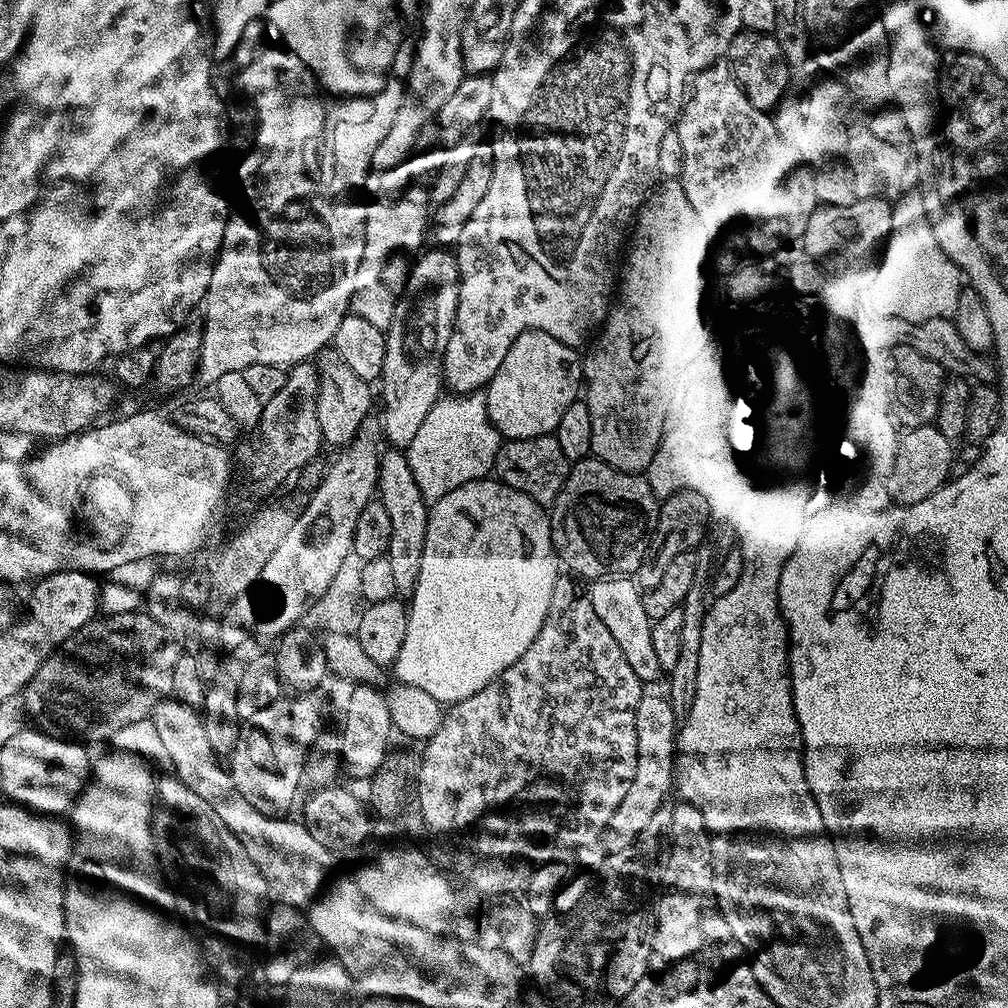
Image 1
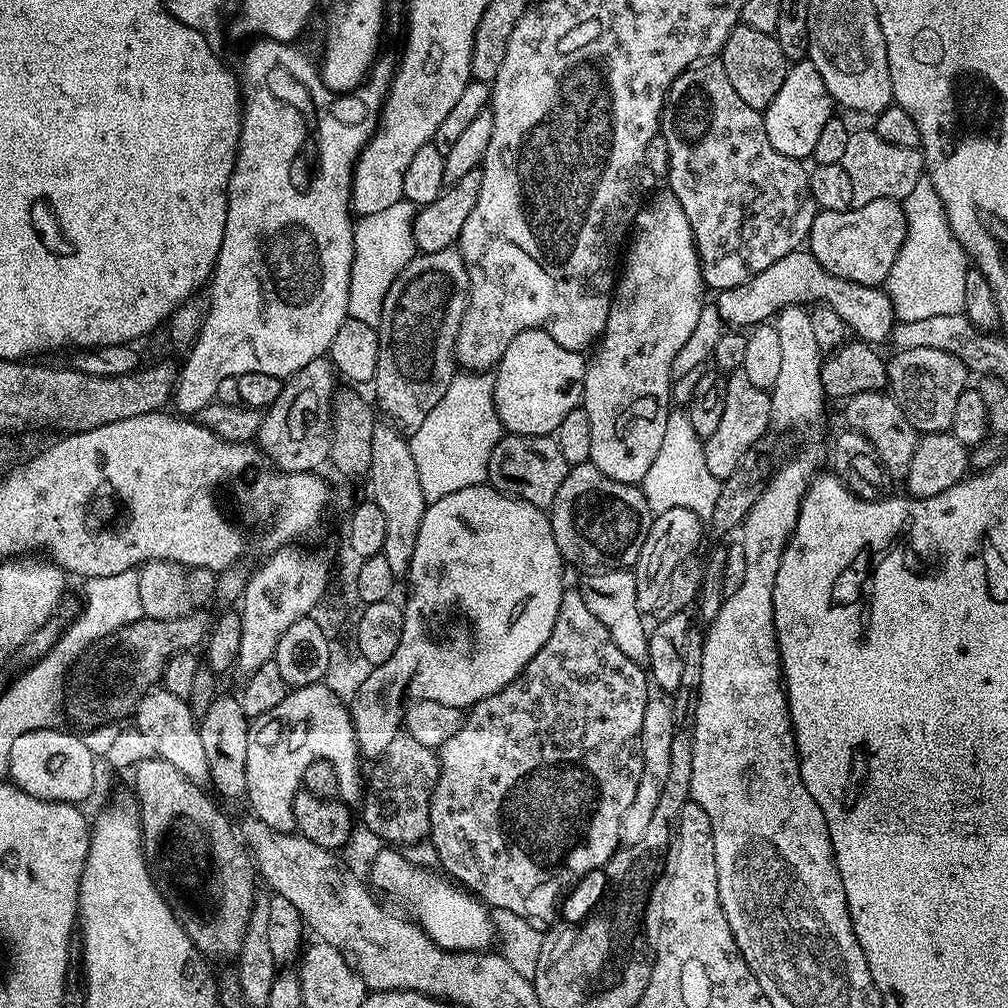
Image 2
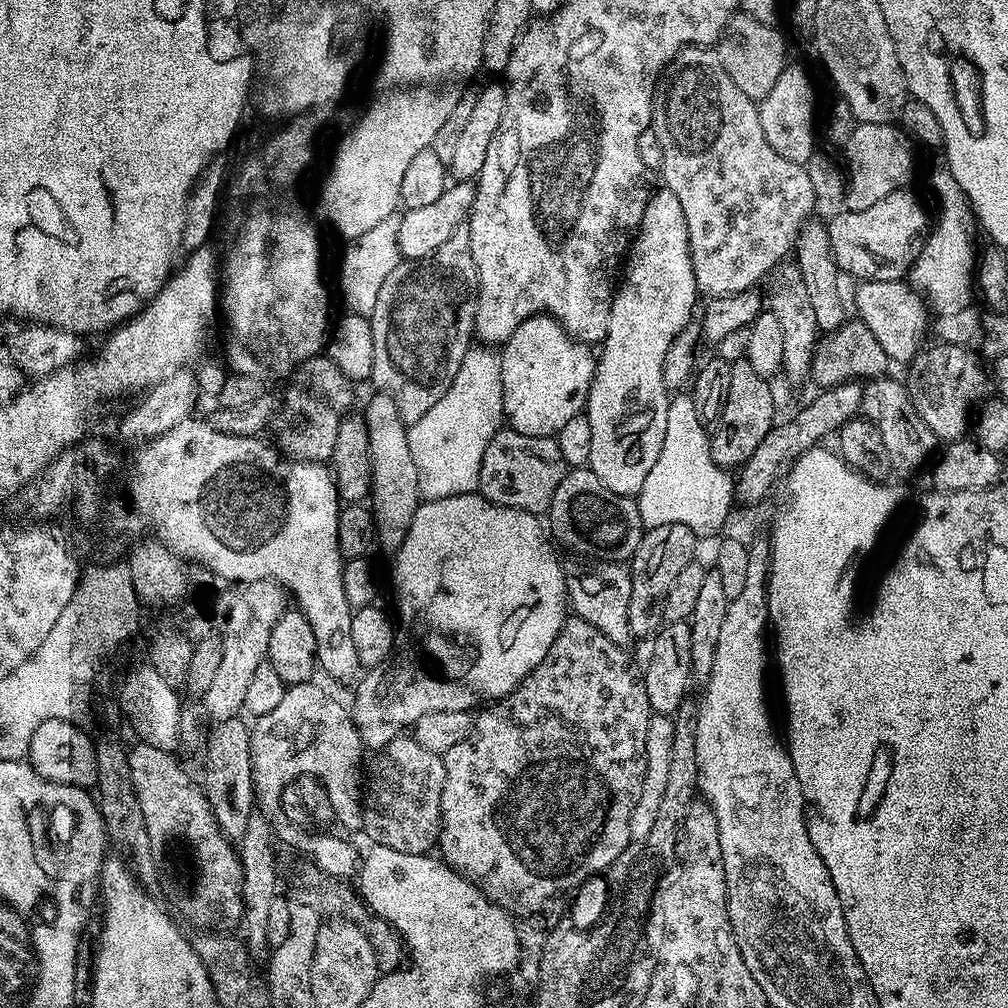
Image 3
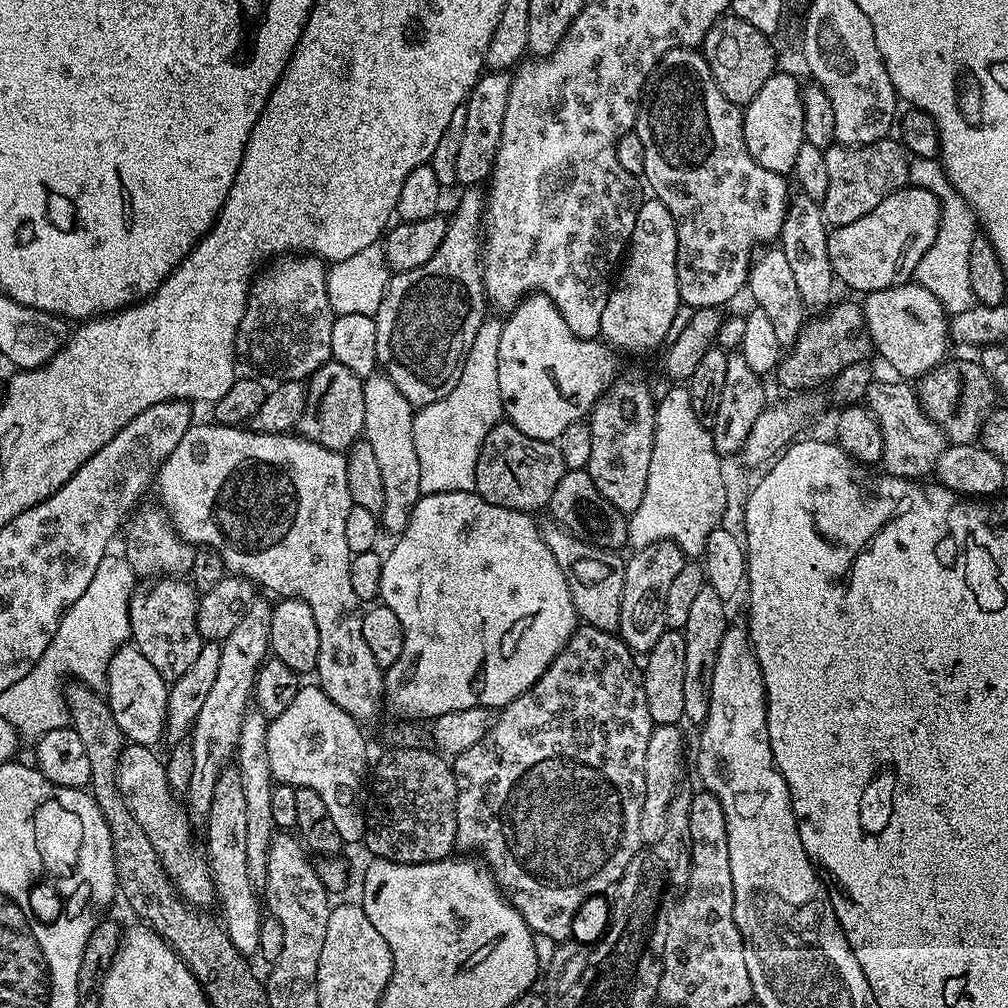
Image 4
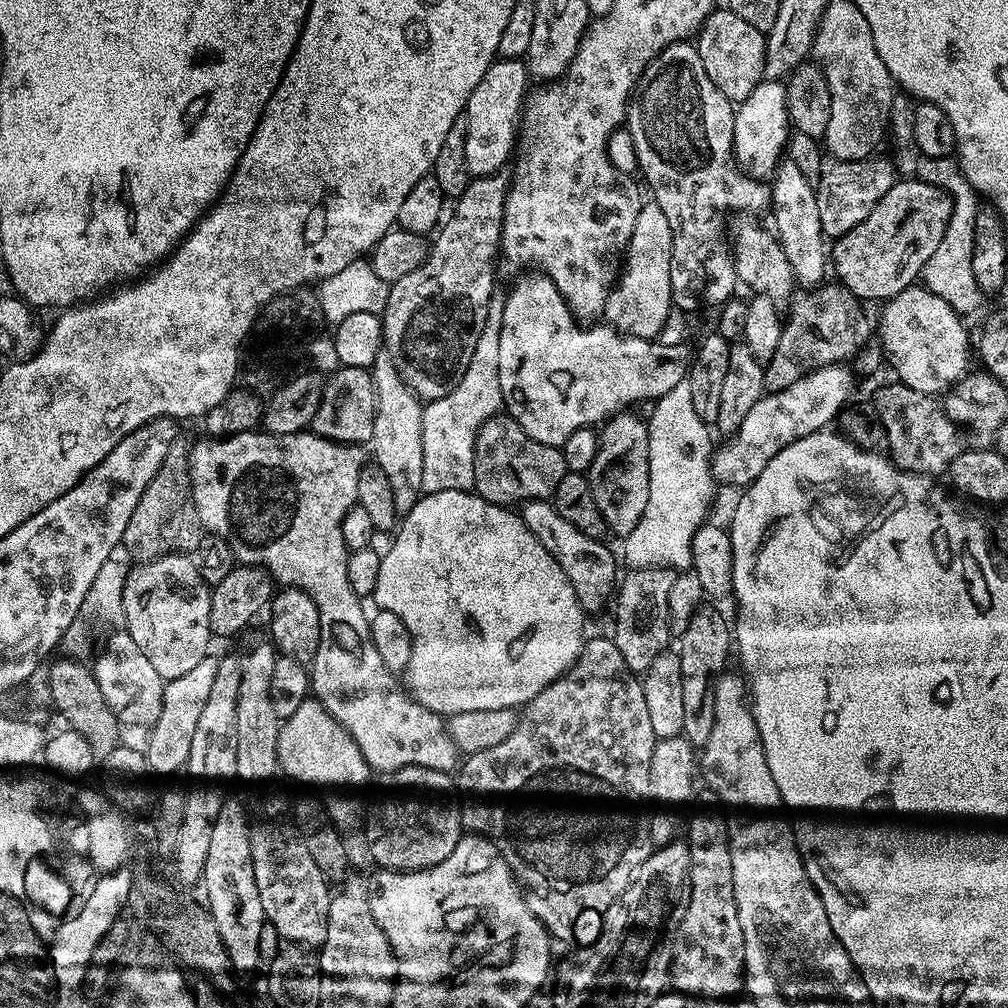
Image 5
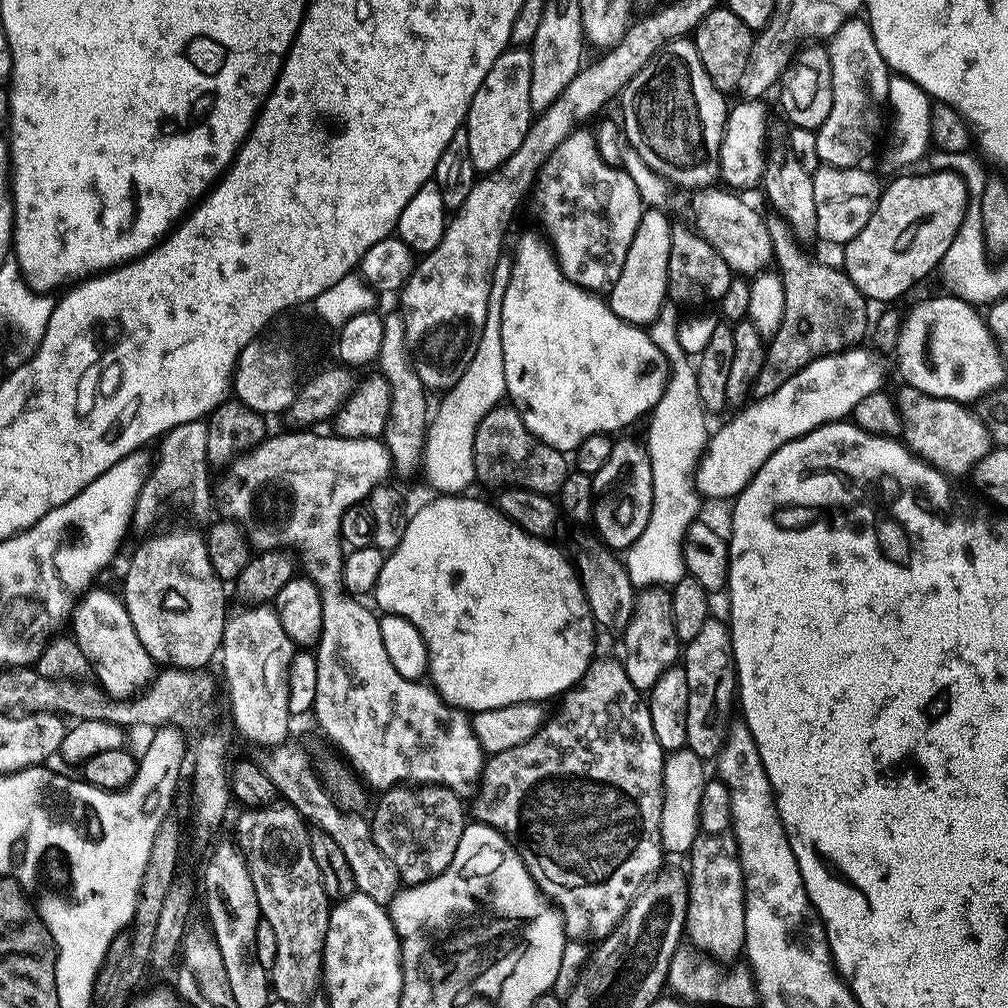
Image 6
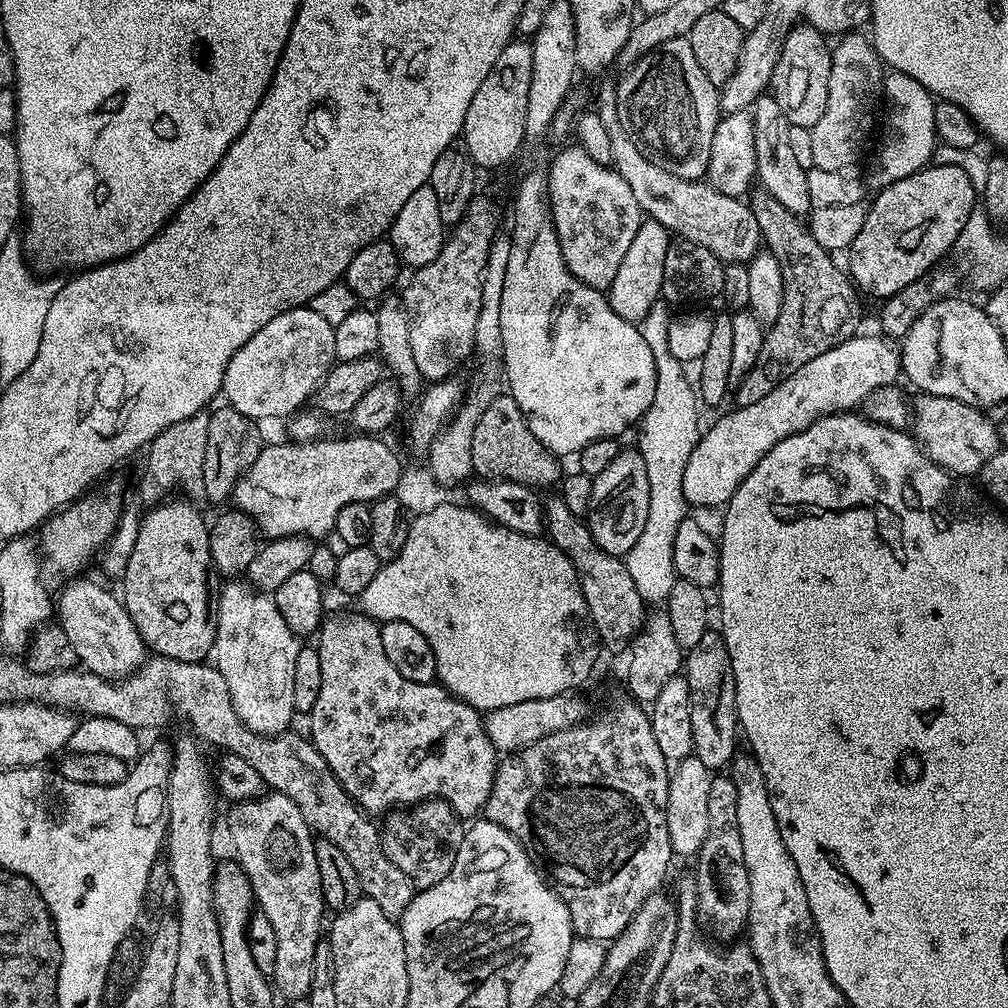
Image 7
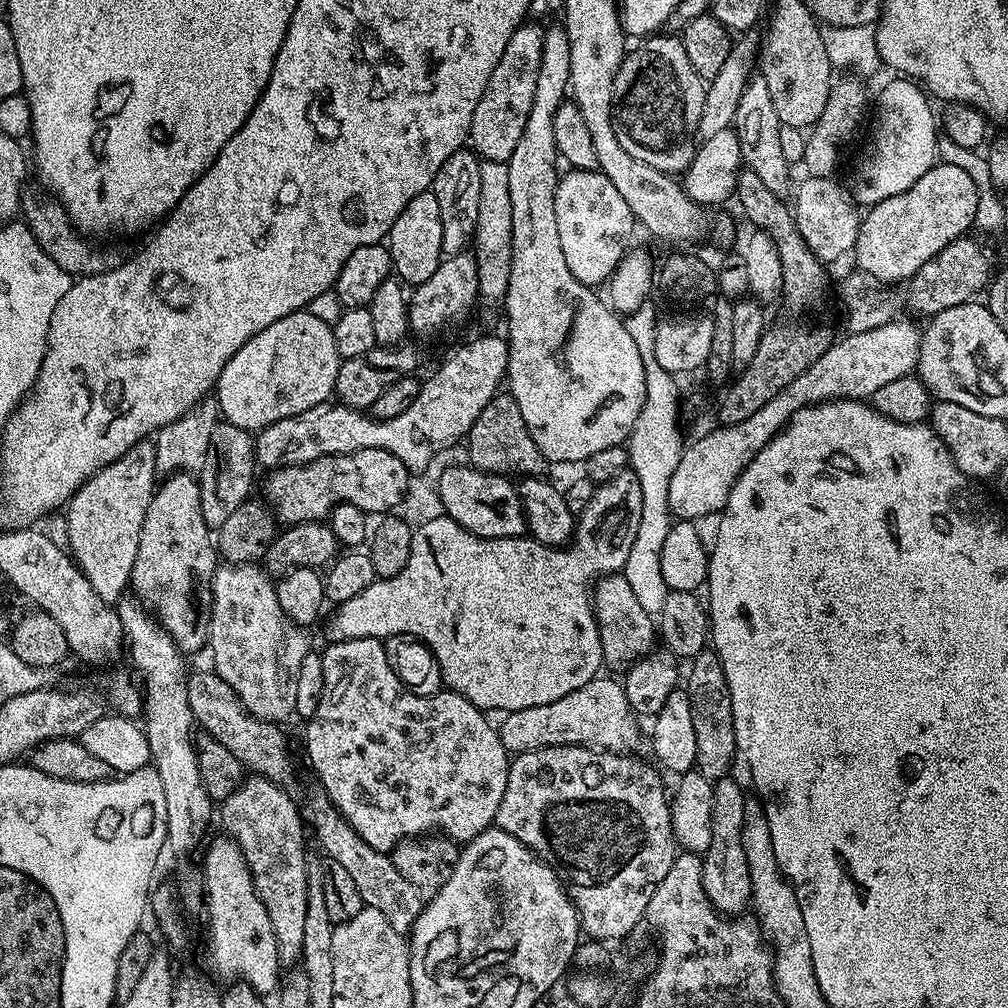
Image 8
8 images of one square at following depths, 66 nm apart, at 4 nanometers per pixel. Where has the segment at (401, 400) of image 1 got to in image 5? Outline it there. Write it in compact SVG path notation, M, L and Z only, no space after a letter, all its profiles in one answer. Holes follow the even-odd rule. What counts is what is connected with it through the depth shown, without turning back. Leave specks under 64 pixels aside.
M504 170L469 179L464 193L455 197L456 209L452 217L450 212L439 225L436 241L431 241L428 250L428 259L418 266L418 270L410 270L410 274L398 278L398 282L389 287L388 301L382 313L383 351L390 354L394 366L398 366L398 374L402 374L402 382L406 382L421 401L437 400L450 394L450 390L458 386L462 374L466 374L466 366L470 366L470 354L474 354L478 334L482 334L486 326L486 314L494 295L492 267L498 264L500 223L504 217L509 183L509 173Z

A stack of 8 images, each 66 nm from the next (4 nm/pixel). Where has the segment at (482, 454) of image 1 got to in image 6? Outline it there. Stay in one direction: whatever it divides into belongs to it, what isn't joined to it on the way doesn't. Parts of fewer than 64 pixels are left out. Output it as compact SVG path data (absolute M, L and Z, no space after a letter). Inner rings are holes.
M501 262L492 272L490 298L486 306L486 326L482 326L482 334L478 338L478 346L474 350L474 358L470 358L470 366L454 382L454 386L443 393L440 405L435 405L428 421L428 435L424 437L424 458L422 461L422 476L428 479L428 484L436 494L464 494L471 484L477 483L474 470L474 434L478 434L478 422L490 414L490 410L501 407L506 396L506 366L502 362L502 298L506 298L506 286L510 286L511 263Z

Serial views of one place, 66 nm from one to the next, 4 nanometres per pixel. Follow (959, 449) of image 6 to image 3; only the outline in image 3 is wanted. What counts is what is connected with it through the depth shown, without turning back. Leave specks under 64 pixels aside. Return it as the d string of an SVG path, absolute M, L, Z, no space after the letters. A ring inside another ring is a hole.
M877 378L864 384L864 393L858 412L882 436L891 471L897 472L900 476L912 476L923 464L924 456L933 455L938 441L935 434L917 420L916 411L912 408L912 403L908 401L908 393L904 391L903 383L899 379L888 379Z

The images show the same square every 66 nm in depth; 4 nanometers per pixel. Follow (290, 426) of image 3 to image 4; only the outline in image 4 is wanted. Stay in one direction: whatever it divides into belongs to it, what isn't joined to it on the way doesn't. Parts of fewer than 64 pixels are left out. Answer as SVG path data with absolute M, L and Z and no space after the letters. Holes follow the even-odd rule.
M337 360L323 364L306 381L308 397L298 425L299 435L318 446L326 446L335 452L347 453L361 439L366 422L366 398L364 382L354 370L346 370Z

